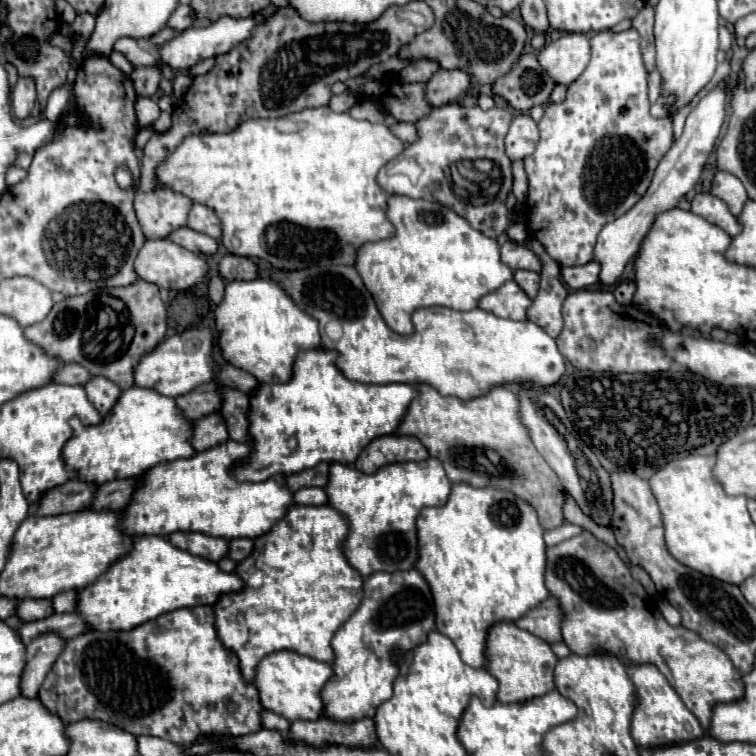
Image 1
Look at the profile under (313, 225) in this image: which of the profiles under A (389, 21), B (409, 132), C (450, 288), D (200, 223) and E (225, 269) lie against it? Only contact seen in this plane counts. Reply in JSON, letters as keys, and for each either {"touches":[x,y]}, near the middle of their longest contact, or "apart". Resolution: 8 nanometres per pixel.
{"A":{"touches":[175,149]},"B":{"touches":[395,135]},"C":{"touches":[381,239]},"D":{"touches":[215,214]},"E":{"touches":[239,255]}}

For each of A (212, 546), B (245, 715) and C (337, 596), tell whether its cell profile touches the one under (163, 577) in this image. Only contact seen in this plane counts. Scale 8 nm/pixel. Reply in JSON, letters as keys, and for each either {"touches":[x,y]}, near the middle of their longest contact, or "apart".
{"A":{"touches":[189,552]},"B":{"touches":[148,620]},"C":{"touches":[234,590]}}

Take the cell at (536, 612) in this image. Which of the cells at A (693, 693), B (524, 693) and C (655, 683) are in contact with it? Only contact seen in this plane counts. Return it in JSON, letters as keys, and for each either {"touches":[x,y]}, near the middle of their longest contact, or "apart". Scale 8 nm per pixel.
{"A":{"touches":[562,614]},"B":{"touches":[531,633]},"C":"apart"}

